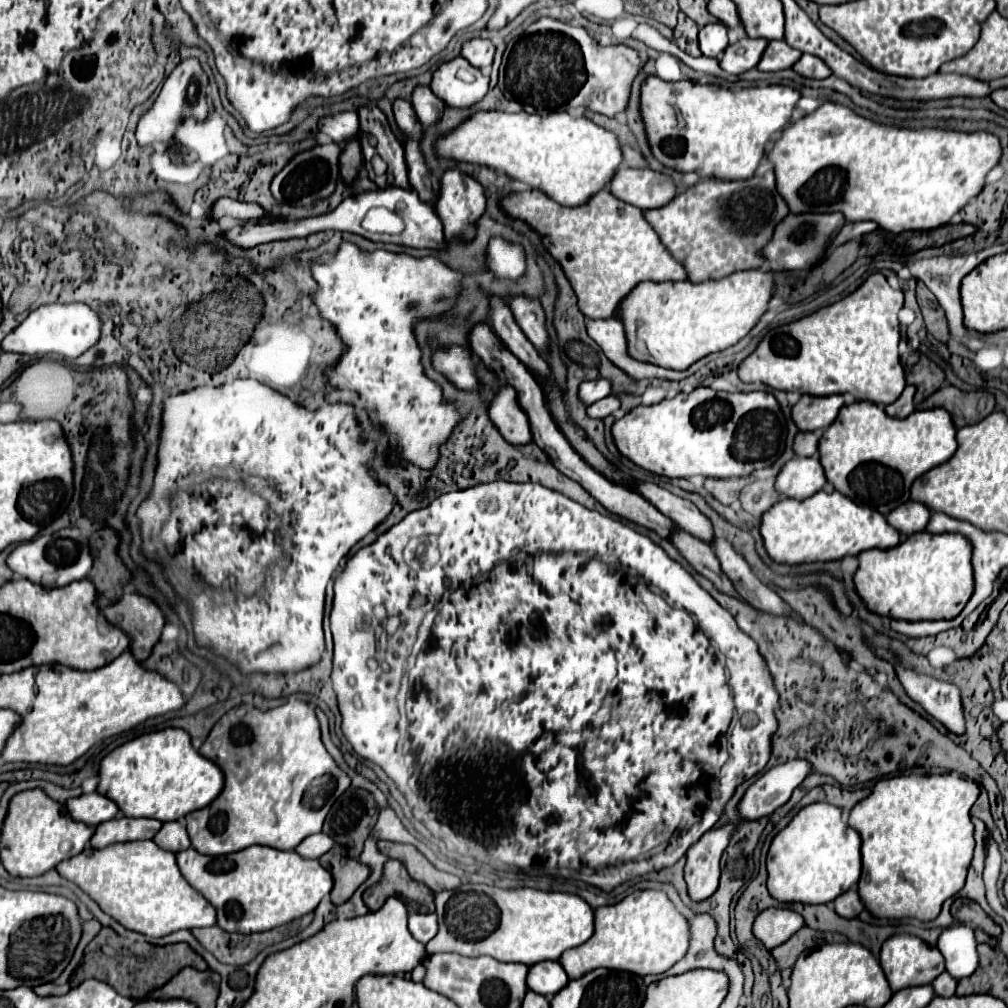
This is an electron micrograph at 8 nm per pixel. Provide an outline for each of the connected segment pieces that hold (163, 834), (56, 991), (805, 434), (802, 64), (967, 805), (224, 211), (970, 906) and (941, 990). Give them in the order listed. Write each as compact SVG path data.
M170 821L164 823L160 833L154 837L154 843L166 851L178 853L178 851L186 851L190 847L190 837L186 831L186 823L184 821Z
M44 983L44 985L34 987L34 991L36 991L38 995L42 995L42 997L46 997L46 995L61 996L64 995L68 989L70 989L68 985L56 985L56 983Z
M802 431L796 435L794 441L794 451L800 457L818 457L818 441L820 437L812 431Z
M804 53L804 55L796 61L794 71L800 73L800 75L804 75L804 77L810 77L810 79L826 79L826 77L830 77L830 73L832 73L832 71L828 69L828 65L826 65L820 57L808 55L808 53Z
M912 773L880 779L874 785L874 791L852 809L848 825L854 827L862 837L862 877L858 881L858 893L874 917L916 917L920 921L932 921L938 917L942 903L964 887L966 871L970 867L976 845L970 809L978 799L978 793L980 791L974 781L952 773Z
M220 199L216 201L216 205L210 211L212 219L222 219L222 217L232 217L232 219L262 219L266 217L266 211L260 209L258 205L252 203L240 203L240 201L232 201L232 199Z
M958 897L952 903L952 917L960 923L974 923L976 927L984 929L992 937L998 937L1002 933L1000 925L996 925L992 921L992 917L986 915L976 901L970 901L970 899L964 899L964 897Z
M944 971L944 973L940 973L940 977L936 977L932 981L932 985L934 985L936 995L940 995L940 997L952 997L956 993L958 981L948 971Z

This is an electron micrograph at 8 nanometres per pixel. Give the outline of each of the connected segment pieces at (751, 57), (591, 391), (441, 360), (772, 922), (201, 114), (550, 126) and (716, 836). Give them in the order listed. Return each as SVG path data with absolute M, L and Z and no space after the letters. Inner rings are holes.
M742 37L738 43L728 45L720 59L720 67L726 73L740 75L744 71L750 71L752 67L758 65L768 41L764 39L752 39L752 37Z
M596 379L596 381L584 381L580 385L580 391L578 391L578 397L586 403L586 405L592 405L604 397L608 397L612 393L612 383L608 379Z
M452 347L444 351L436 351L432 363L436 371L444 373L458 389L476 389L474 363L464 349Z
M770 907L754 921L754 935L766 945L768 951L786 943L798 929L804 927L804 917L792 909Z
M186 59L182 61L164 81L162 91L158 95L158 99L154 101L154 105L140 117L138 121L138 129L136 129L136 139L140 147L148 147L154 143L170 143L174 139L174 133L178 129L178 119L184 119L184 111L190 109L190 117L194 117L196 121L204 121L208 115L208 107L206 107L206 85L208 85L208 77L202 71L200 63L196 59Z
M480 111L450 135L436 143L442 157L492 167L548 193L560 205L586 205L598 191L606 189L624 161L618 137L586 117L572 117L566 111L532 115L526 111Z
M728 823L720 829L710 829L696 845L692 845L686 853L684 879L688 883L688 895L694 901L708 899L720 881L720 857L734 837L738 827L736 823Z

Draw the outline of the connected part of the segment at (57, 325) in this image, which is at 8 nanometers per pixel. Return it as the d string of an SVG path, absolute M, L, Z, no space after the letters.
M52 303L32 311L8 337L2 341L2 349L26 355L50 355L56 353L64 359L76 359L94 347L102 337L102 319L86 303Z

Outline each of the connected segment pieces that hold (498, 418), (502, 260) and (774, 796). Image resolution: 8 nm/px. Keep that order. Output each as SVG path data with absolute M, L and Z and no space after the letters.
M500 387L498 395L490 405L492 421L500 429L502 437L512 445L528 445L532 443L532 431L528 423L528 415L518 405L516 391L512 387Z
M492 237L486 247L484 267L496 275L496 279L524 277L526 273L526 253L524 247L502 237Z
M788 761L756 779L738 803L738 821L758 821L782 807L810 773L808 761Z

